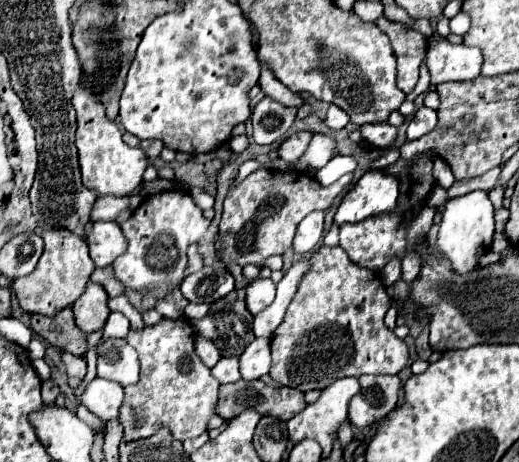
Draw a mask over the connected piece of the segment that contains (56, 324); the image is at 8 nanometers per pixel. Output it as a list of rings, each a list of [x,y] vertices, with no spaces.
[[[65,308],[63,312],[59,312],[57,318],[31,316],[31,326],[51,346],[85,358],[85,352],[87,352],[87,334],[77,328],[77,324],[73,320],[71,308]]]

